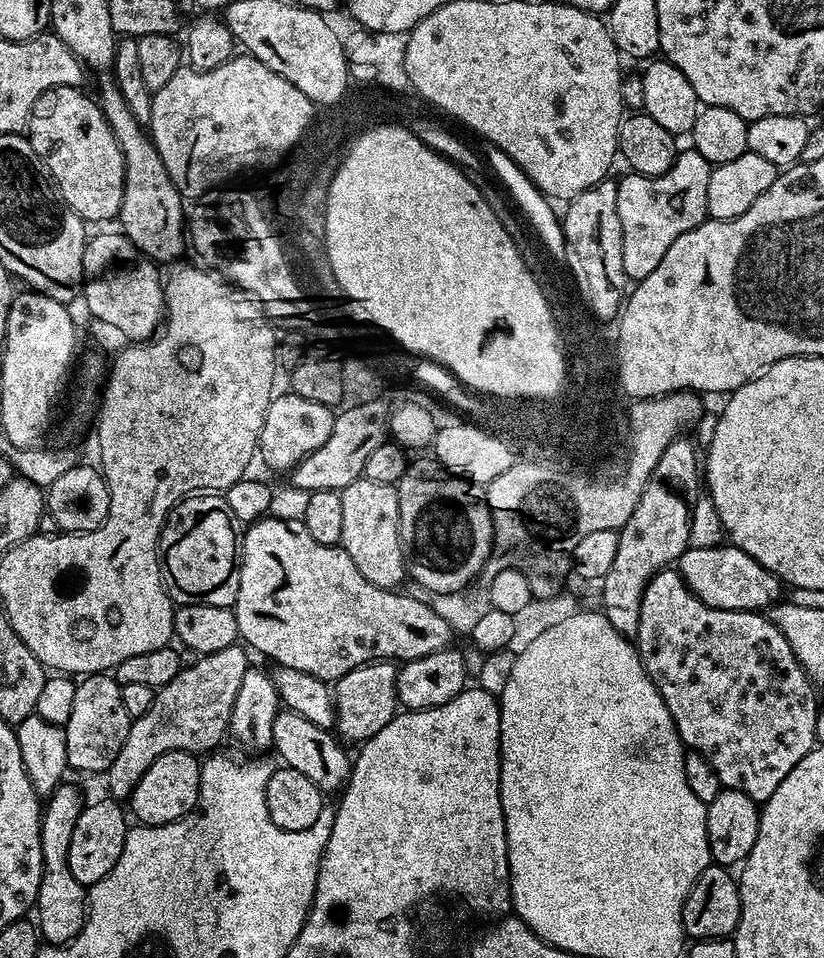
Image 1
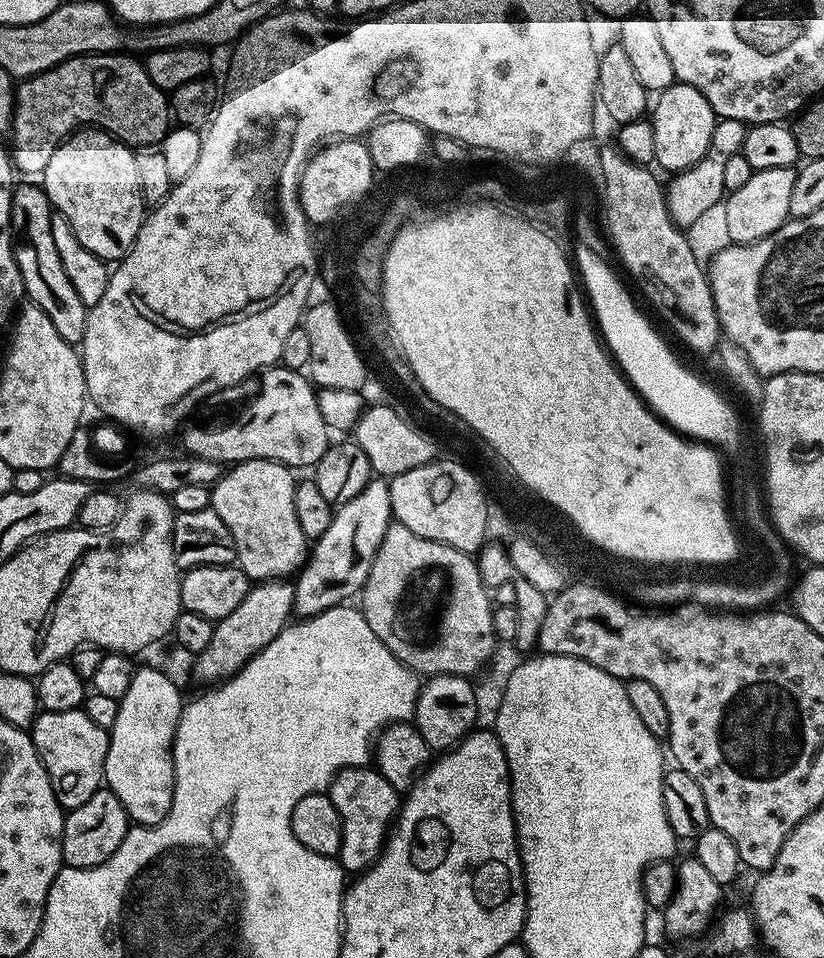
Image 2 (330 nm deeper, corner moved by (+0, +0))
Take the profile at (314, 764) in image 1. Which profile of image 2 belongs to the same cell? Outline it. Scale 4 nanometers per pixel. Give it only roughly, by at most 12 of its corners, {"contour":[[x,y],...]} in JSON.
{"contour":[[372,766],[338,772],[326,793],[342,818],[338,863],[372,867],[401,793]]}

